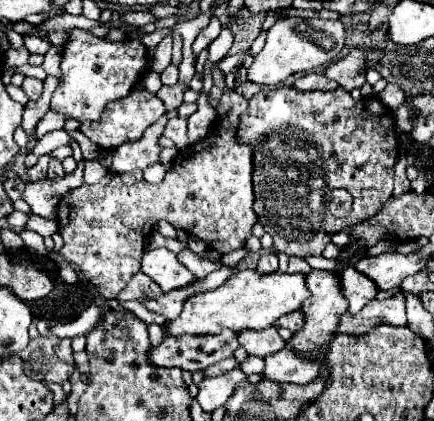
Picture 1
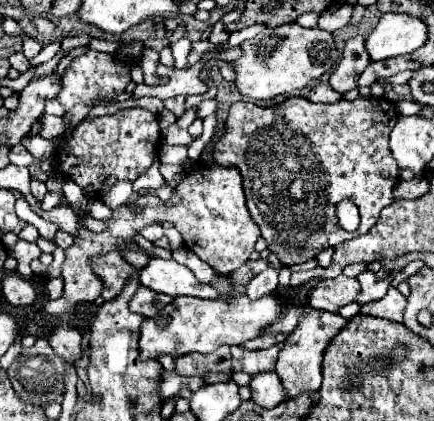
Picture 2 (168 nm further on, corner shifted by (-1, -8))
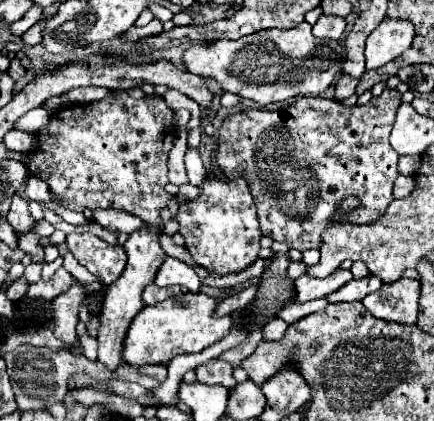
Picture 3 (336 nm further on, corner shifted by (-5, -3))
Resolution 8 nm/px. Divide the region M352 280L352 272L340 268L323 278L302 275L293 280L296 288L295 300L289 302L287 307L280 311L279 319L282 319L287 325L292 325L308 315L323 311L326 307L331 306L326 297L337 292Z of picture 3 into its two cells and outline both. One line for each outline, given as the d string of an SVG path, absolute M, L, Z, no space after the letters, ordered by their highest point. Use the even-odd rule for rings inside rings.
M340 268L323 278L312 278L306 274L302 275L298 279L293 280L296 288L294 301L304 303L316 299L325 299L328 295L337 292L352 280L352 272Z
M316 299L304 303L299 302L289 302L287 307L284 307L282 311L279 313L279 319L282 319L287 325L292 325L292 323L296 323L300 321L300 319L304 319L308 317L308 315L312 315L316 312L323 311L326 307L331 306L330 302L327 299Z

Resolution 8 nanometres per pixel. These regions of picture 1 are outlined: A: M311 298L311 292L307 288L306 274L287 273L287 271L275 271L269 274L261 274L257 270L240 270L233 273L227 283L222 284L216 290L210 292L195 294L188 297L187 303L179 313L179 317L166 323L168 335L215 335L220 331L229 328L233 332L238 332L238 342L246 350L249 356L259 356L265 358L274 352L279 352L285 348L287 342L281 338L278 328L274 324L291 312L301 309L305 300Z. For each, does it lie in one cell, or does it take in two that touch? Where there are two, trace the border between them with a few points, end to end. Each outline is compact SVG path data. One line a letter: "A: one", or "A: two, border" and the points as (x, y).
A: two, border (273, 327), (269, 326), (257, 330), (246, 329), (238, 332)

